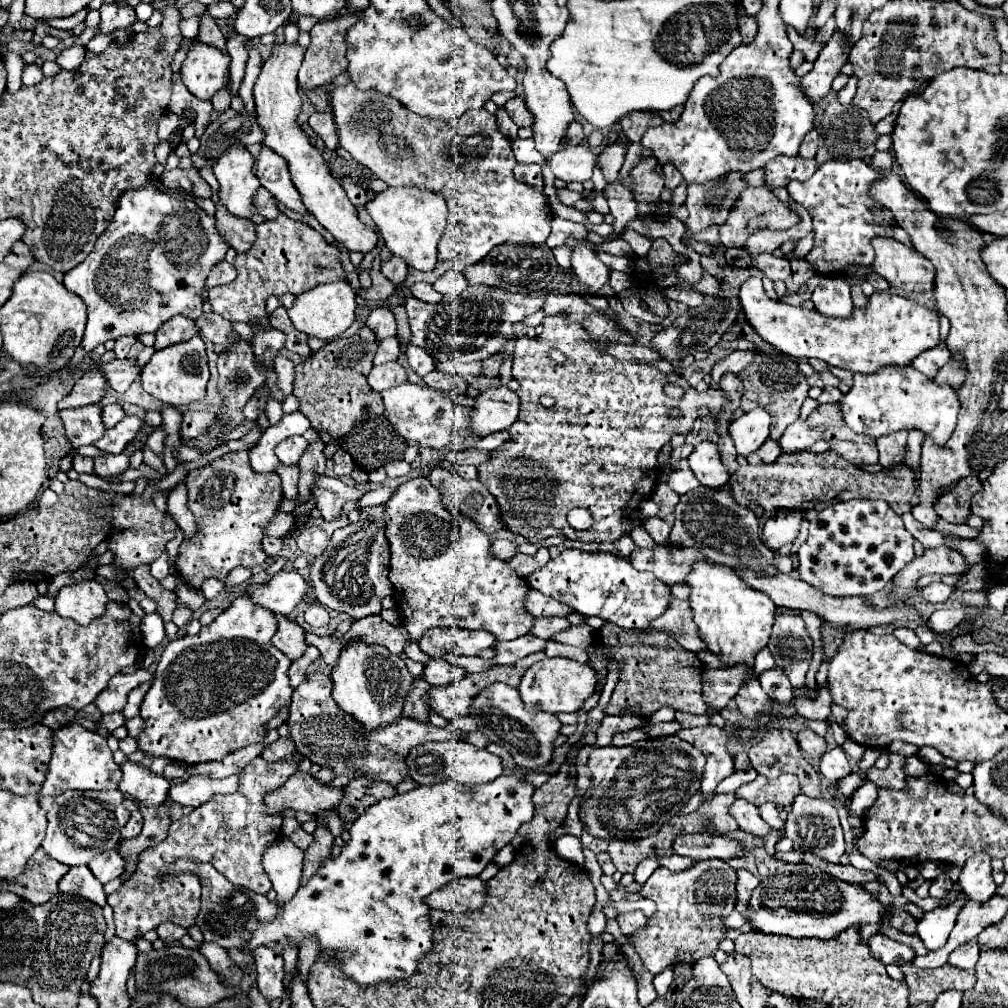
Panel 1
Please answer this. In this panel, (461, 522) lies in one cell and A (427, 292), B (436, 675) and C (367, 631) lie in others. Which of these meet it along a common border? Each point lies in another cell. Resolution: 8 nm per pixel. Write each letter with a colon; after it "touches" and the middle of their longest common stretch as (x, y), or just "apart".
A: apart
B: apart
C: touches (406, 631)

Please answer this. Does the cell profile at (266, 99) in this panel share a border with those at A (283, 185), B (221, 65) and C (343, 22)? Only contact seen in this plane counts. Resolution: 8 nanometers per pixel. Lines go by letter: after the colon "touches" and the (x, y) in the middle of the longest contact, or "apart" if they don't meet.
A: touches (289, 176)
B: apart
C: touches (298, 70)

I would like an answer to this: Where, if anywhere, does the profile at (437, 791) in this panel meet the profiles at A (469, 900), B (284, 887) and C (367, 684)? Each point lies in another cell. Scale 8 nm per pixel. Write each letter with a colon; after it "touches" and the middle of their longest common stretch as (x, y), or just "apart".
A: touches (445, 885)
B: touches (291, 897)
C: apart

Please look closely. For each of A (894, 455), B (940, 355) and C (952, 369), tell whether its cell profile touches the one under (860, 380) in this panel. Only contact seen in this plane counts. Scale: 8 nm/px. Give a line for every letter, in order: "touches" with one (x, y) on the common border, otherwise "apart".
A: touches (891, 432)
B: touches (921, 372)
C: touches (943, 384)

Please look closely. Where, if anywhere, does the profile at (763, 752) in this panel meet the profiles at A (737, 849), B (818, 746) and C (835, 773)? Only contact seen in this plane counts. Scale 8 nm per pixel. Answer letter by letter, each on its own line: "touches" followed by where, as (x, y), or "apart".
A: apart
B: touches (802, 750)
C: touches (819, 773)

